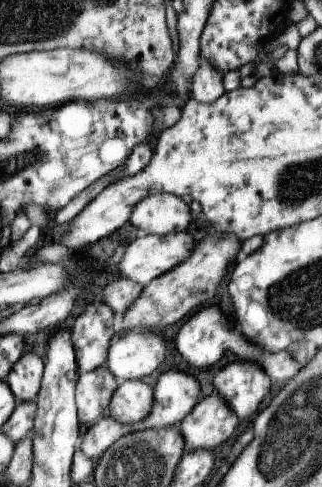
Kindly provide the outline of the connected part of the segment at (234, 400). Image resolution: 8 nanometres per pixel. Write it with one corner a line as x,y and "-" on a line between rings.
238,361
220,369
214,377
214,391
234,409
240,422
256,414
260,403
272,387
271,379
264,373
262,365
254,361

